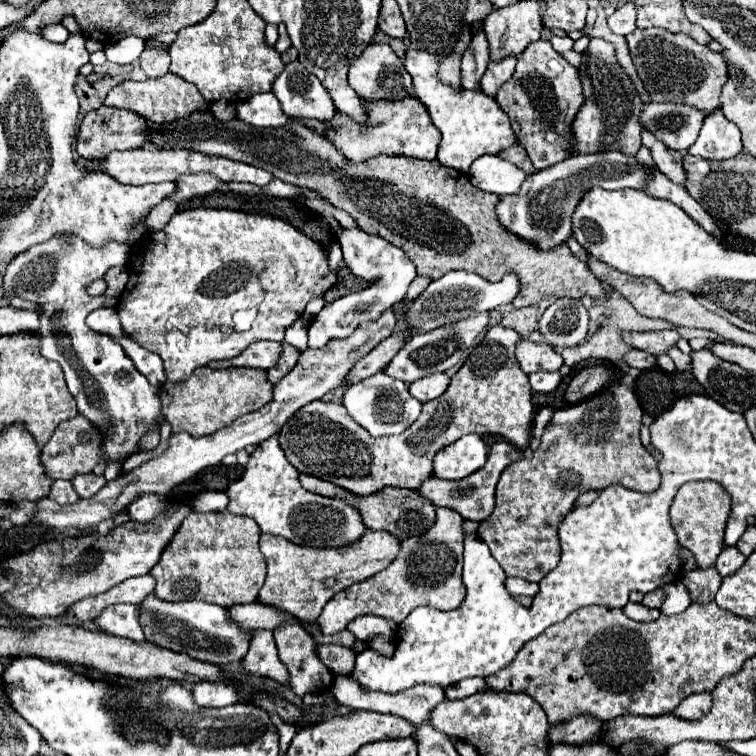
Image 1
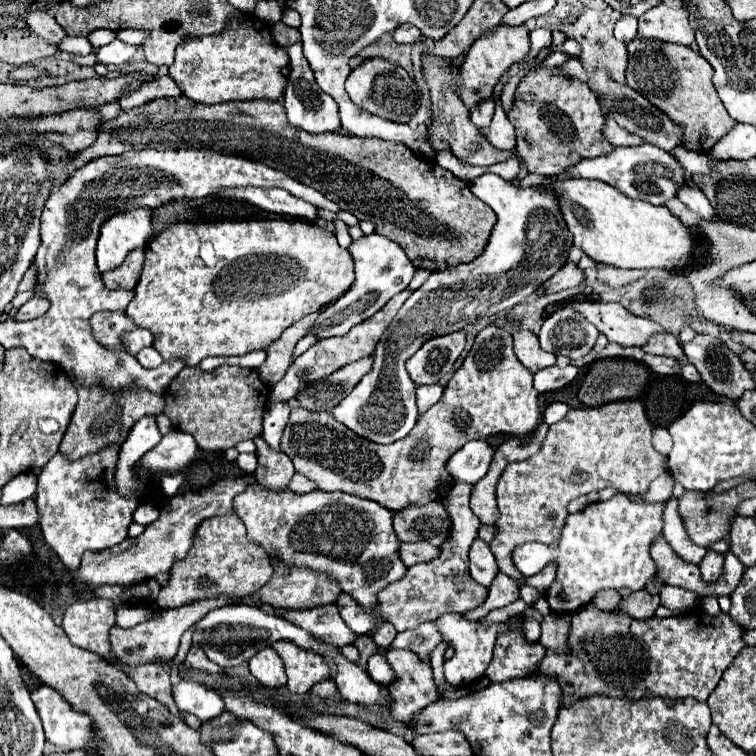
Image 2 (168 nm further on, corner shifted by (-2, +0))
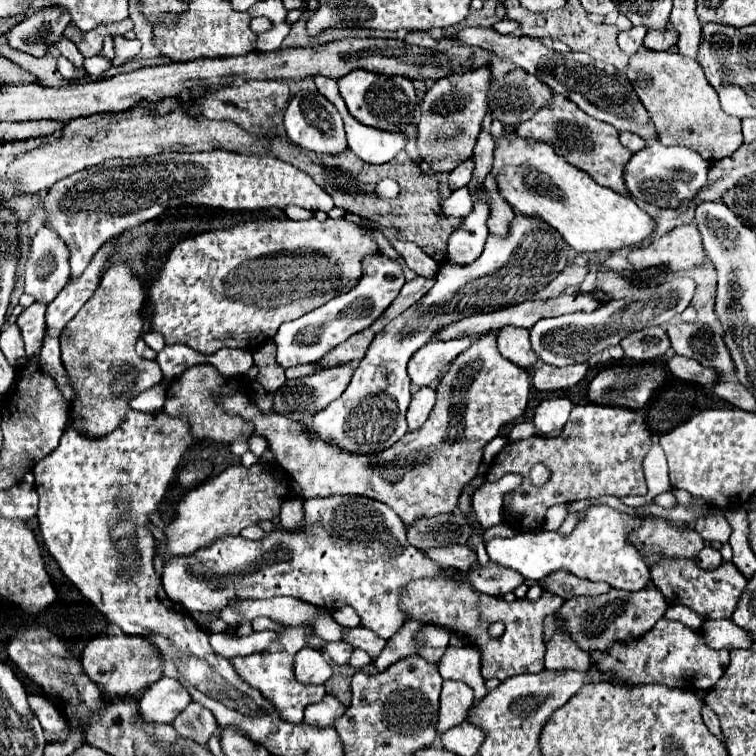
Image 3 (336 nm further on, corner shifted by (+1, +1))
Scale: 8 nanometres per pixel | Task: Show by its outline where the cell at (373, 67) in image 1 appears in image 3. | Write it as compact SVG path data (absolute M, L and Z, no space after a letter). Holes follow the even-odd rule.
M353 71L339 81L339 93L347 103L349 113L363 125L375 127L391 133L405 133L405 129L413 123L417 97L411 79L405 77L385 77L369 71Z

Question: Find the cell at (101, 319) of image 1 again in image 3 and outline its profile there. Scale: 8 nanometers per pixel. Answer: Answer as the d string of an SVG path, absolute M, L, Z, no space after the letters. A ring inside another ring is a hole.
M151 331L151 333L143 335L143 339L145 339L145 343L147 343L153 351L161 351L161 349L165 347L165 339L163 339L163 335L157 333L157 331Z

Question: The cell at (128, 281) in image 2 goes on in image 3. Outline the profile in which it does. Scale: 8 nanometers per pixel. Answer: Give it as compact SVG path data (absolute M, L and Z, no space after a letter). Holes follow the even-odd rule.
M113 263L105 271L97 291L61 333L63 365L77 393L69 427L83 435L101 437L117 429L129 411L129 401L163 379L157 361L147 361L135 353L135 343L143 327L141 305L143 291L129 263Z

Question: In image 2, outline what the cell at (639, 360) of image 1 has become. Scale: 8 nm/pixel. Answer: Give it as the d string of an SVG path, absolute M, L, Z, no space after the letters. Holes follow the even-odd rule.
M644 354L644 360L642 360L642 362L644 362L652 372L658 372L658 374L664 374L664 376L678 374L678 370L680 370L678 360L668 358L668 356L652 356L652 354Z

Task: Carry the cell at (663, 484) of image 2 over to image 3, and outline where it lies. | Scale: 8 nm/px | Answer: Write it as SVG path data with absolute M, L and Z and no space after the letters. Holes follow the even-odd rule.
M673 559L659 561L651 567L651 581L665 595L669 605L685 605L703 619L731 619L741 593L747 587L747 579L737 571L733 563L723 563L713 571L705 571L694 560Z

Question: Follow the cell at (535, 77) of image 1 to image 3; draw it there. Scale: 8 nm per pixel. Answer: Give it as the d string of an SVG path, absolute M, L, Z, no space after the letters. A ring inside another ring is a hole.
M555 95L553 103L549 103L537 115L533 115L531 121L521 123L517 127L517 133L521 137L529 137L529 139L537 139L553 145L557 153L565 155L569 163L573 163L577 169L589 173L599 185L609 187L621 195L627 193L627 187L623 181L623 167L633 153L619 143L619 133L613 127L609 127L609 123L601 123L583 111L579 121L579 107L569 99Z

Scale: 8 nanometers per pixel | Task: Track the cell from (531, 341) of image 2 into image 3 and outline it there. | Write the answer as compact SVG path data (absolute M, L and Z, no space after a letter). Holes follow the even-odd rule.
M501 327L501 331L497 331L497 347L499 347L499 353L513 361L515 365L527 369L529 365L535 365L537 363L537 357L531 349L531 343L529 343L529 331L527 329L521 329L521 327Z

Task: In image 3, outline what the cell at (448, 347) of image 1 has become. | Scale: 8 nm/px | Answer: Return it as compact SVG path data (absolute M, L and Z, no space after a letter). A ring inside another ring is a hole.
M463 337L463 339L453 339L453 341L439 341L431 339L425 347L421 347L409 361L409 377L417 387L429 385L433 379L437 379L447 365L469 345L475 341L475 337Z

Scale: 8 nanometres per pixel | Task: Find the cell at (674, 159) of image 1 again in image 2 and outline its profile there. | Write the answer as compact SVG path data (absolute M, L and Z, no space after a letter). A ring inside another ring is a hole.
M690 182L684 184L684 188L680 188L680 192L676 192L676 198L680 202L684 202L690 210L694 210L696 214L700 214L704 220L714 220L716 218L714 208L710 206L710 202L702 194L702 190L696 188L696 186L692 186Z

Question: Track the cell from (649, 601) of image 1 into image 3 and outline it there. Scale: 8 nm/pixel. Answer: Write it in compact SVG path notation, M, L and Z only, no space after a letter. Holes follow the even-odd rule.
M647 587L641 591L621 591L611 589L603 595L595 597L573 597L563 603L557 617L565 623L571 639L585 651L585 653L605 653L609 647L617 643L629 643L645 635L659 619L665 617L667 601L655 587Z

